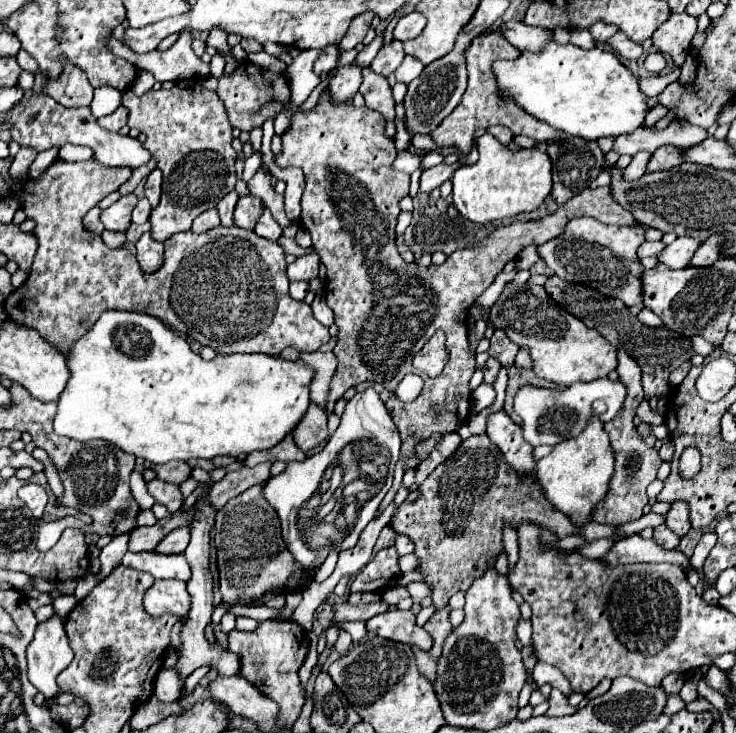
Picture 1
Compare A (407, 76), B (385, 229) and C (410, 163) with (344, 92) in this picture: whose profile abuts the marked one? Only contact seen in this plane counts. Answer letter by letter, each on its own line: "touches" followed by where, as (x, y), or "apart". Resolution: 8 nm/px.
A: apart
B: touches (333, 98)
C: apart

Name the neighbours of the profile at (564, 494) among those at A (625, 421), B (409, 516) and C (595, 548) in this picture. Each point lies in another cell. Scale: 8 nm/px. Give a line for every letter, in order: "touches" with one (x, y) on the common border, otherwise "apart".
A: touches (613, 461)
B: touches (554, 505)
C: apart

